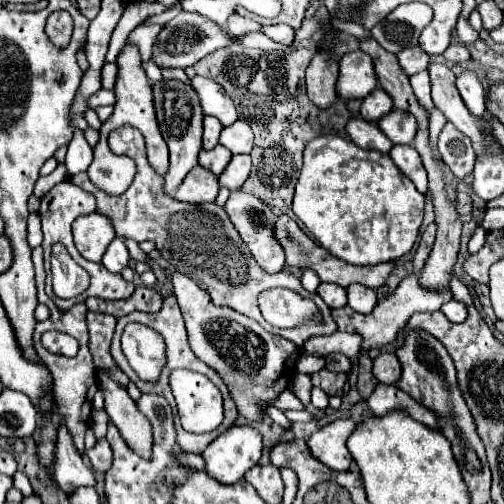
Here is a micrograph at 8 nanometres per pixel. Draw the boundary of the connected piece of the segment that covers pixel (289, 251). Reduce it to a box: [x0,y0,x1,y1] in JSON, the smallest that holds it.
[275,214,393,288]

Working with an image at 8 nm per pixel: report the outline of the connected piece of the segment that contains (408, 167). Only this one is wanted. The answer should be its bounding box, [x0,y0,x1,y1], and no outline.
[389,146,427,194]

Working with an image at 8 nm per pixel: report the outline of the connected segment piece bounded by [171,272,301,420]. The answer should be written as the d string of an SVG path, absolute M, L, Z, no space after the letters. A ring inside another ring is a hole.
M175 272L171 282L181 314L185 318L191 350L199 360L203 360L223 378L231 392L231 398L237 404L239 414L249 420L259 420L263 410L259 402L277 398L289 386L295 372L295 362L301 354L299 348L295 348L295 344L281 336L269 334L261 328L259 322L239 314L237 310L229 306L215 306L211 302L211 296L207 296L207 292L203 292L203 288L199 288L199 284L189 280L187 276Z

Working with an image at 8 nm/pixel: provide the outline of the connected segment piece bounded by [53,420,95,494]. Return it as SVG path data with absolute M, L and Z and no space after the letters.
M63 420L57 422L57 438L55 438L55 460L53 460L53 480L57 488L63 492L73 492L77 486L93 486L95 476L93 470L85 466L81 454L73 444L73 436L67 430Z

